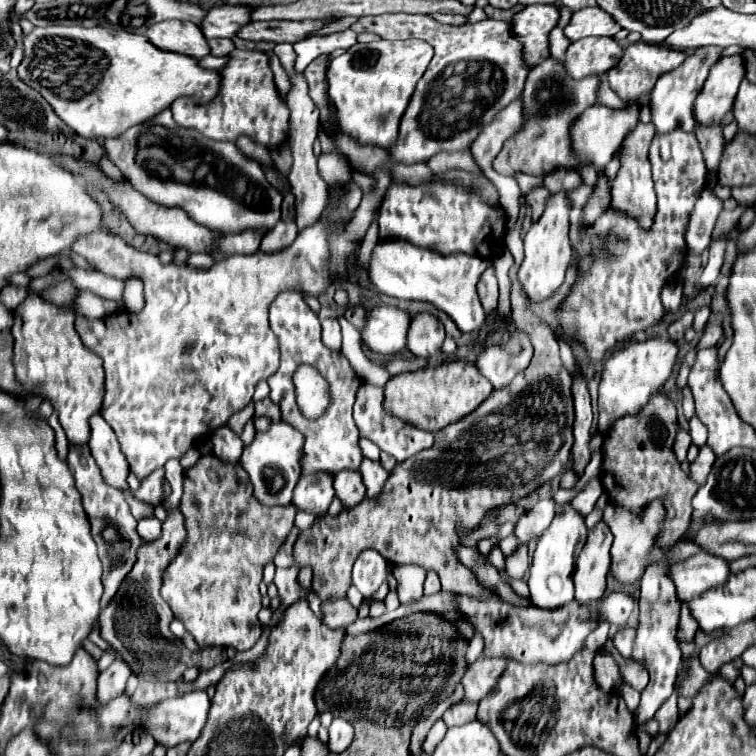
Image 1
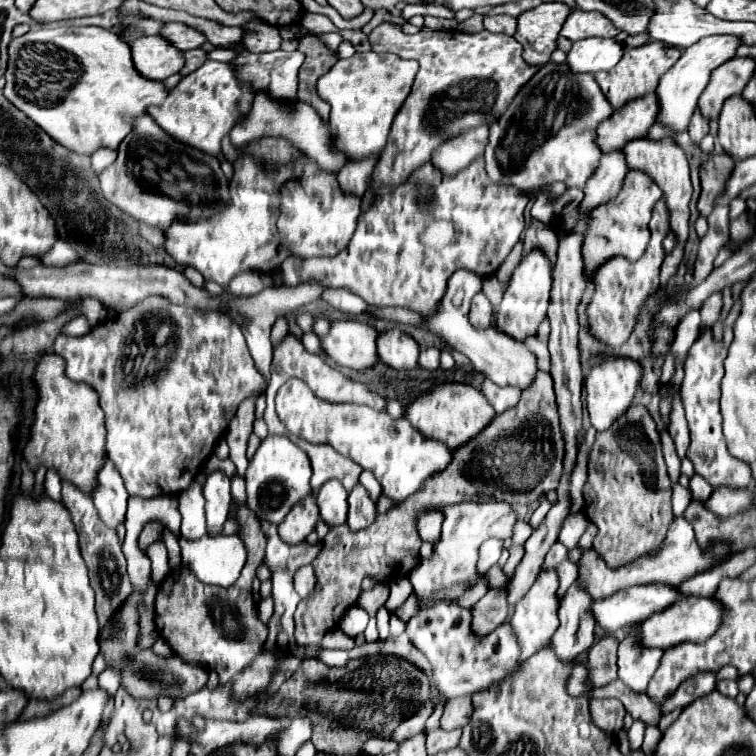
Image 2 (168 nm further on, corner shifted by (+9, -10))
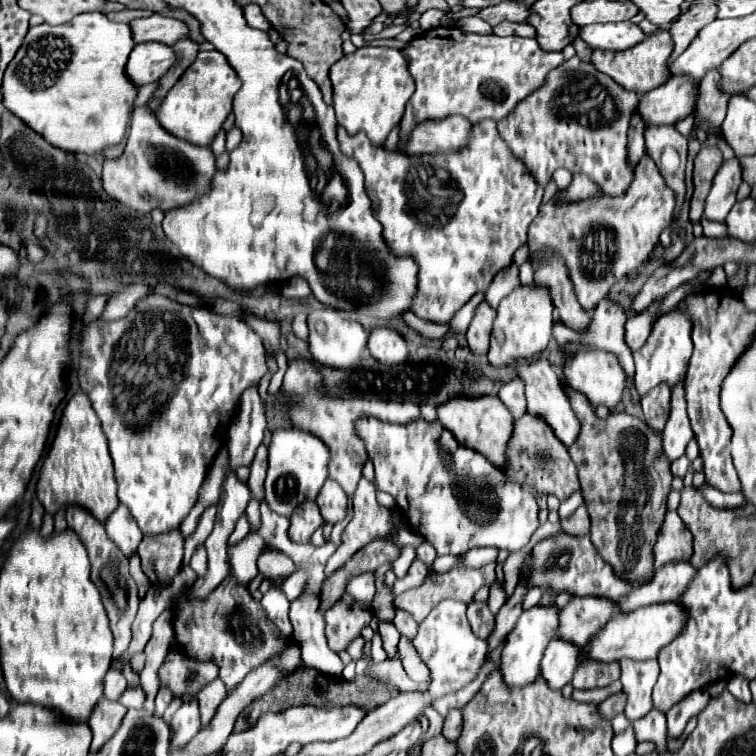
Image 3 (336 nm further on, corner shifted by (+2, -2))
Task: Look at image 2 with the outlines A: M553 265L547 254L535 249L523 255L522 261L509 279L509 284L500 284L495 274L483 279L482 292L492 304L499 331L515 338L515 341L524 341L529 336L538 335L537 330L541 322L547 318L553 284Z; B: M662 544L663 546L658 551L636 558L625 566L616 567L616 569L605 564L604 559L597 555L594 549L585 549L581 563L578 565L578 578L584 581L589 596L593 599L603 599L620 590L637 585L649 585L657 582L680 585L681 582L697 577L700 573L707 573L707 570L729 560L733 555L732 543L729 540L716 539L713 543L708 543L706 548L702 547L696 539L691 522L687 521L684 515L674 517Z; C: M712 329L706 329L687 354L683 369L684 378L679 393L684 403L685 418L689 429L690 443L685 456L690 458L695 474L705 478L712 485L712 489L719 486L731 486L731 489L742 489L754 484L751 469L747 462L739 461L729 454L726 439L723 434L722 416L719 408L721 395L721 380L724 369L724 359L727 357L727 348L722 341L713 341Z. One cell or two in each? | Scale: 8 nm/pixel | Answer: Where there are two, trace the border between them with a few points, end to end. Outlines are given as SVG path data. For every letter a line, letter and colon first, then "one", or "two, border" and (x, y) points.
A: two, border (508, 284), (501, 298), (495, 311)
B: one
C: one

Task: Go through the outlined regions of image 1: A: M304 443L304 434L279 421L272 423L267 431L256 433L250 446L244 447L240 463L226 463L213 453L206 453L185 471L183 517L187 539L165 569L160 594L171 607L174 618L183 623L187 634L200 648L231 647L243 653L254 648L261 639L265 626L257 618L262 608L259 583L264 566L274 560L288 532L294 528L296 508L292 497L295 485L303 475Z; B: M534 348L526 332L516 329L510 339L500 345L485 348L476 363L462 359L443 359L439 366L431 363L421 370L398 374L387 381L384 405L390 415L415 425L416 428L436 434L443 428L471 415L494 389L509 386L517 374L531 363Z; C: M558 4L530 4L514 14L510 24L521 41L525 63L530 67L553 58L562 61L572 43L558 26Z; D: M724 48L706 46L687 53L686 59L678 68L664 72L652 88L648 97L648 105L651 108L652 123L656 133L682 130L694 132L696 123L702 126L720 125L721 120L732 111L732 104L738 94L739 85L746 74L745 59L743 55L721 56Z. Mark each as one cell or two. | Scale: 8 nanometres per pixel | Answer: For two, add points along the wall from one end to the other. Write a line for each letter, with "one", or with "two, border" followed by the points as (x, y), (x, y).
A: two, border (240, 463), (247, 472), (254, 497), (263, 506), (286, 506), (291, 503)
B: two, border (476, 363), (478, 371), (494, 388)
C: two, border (556, 27), (548, 35), (550, 57)
D: two, border (722, 57), (710, 68), (702, 87), (694, 99), (693, 117), (696, 122)

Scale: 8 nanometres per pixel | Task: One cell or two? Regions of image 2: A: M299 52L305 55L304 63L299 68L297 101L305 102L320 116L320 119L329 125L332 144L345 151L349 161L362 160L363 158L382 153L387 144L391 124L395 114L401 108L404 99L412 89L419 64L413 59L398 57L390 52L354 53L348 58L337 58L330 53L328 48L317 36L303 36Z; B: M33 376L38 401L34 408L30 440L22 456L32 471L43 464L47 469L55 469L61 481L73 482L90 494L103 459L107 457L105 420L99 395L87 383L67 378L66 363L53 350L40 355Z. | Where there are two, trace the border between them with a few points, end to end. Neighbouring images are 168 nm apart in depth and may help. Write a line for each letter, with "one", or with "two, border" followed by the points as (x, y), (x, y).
A: two, border (338, 58), (315, 83), (316, 92), (330, 108), (328, 123)
B: one

